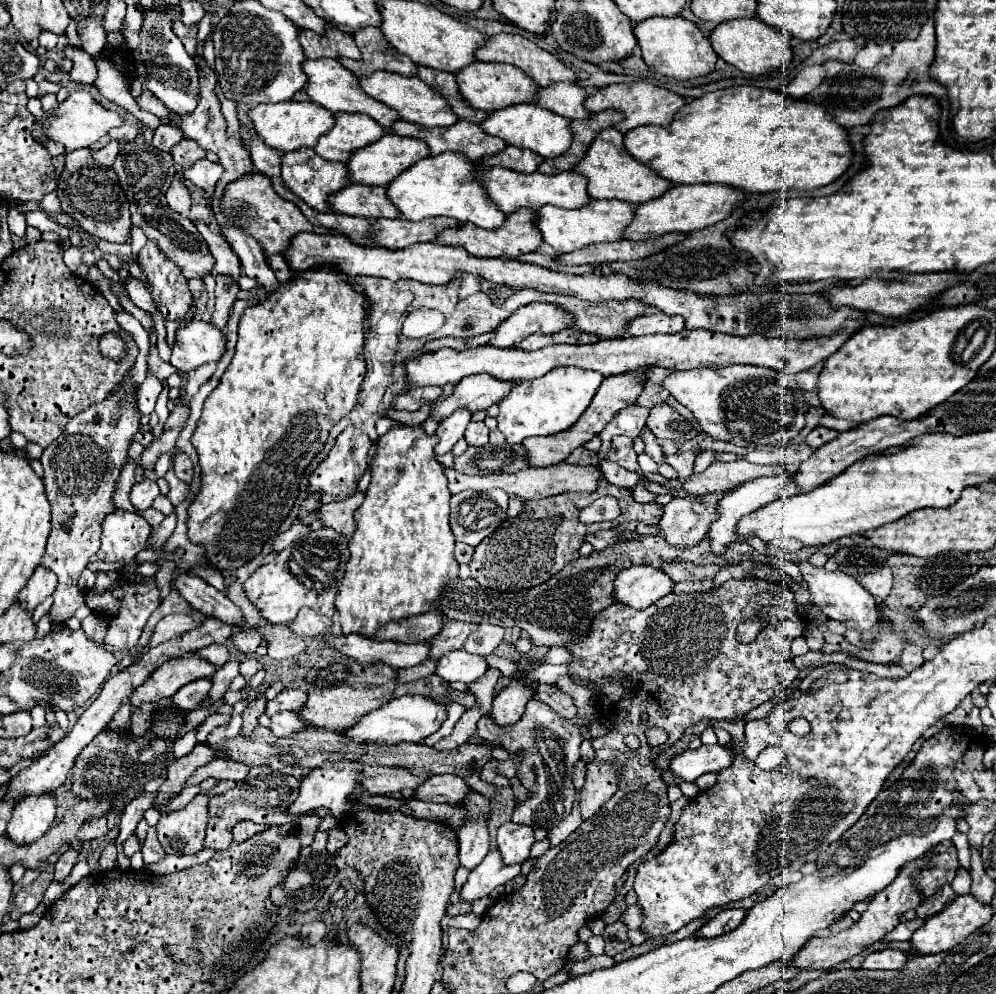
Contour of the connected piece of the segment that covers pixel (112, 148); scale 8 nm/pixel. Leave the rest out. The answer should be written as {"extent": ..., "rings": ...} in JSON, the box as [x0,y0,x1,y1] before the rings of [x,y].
{"extent":[94,140,120,166],"rings":[[[112,140],[108,146],[104,146],[102,150],[98,150],[98,152],[94,154],[94,160],[96,160],[98,164],[112,166],[114,160],[116,160],[116,156],[118,156],[118,152],[120,152],[120,144],[118,144],[116,140]]]}

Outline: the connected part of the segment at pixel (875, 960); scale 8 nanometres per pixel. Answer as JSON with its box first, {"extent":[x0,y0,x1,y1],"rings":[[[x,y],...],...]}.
{"extent":[862,950,906,970],"rings":[[[880,950],[880,952],[872,952],[864,958],[862,968],[866,970],[900,970],[906,964],[906,954],[900,950]]]}

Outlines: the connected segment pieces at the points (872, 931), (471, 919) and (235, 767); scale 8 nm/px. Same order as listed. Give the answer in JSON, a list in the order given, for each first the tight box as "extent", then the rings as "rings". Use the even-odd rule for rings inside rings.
[{"extent":[786,856,928,970],"rings":[[[924,856],[924,860],[918,860],[916,864],[908,864],[908,868],[904,868],[904,872],[888,888],[884,888],[884,892],[878,892],[876,896],[872,896],[872,900],[868,900],[868,910],[862,914],[862,918],[858,922],[852,924],[852,928],[842,930],[838,934],[824,936],[824,938],[814,936],[790,962],[786,962],[786,966],[798,968],[798,970],[832,970],[836,964],[846,962],[846,960],[854,958],[856,954],[864,952],[866,948],[870,948],[872,944],[880,942],[900,922],[900,914],[904,914],[910,908],[920,906],[922,900],[920,900],[920,894],[916,892],[912,874],[918,872],[926,862],[928,862],[928,856]]]},{"extent":[444,914,482,930],"rings":[[[464,914],[464,916],[454,916],[454,918],[446,918],[444,922],[448,926],[456,926],[456,928],[464,928],[464,930],[476,930],[478,924],[480,924],[482,916],[476,916],[476,914]]]},{"extent":[186,758,248,786],"rings":[[[216,758],[212,762],[208,762],[206,766],[200,766],[188,780],[186,786],[194,786],[194,784],[200,784],[202,780],[208,780],[208,778],[216,778],[216,780],[242,780],[246,778],[248,774],[248,766],[244,764],[238,764],[238,762],[228,762],[228,760],[222,760],[222,758]]]}]

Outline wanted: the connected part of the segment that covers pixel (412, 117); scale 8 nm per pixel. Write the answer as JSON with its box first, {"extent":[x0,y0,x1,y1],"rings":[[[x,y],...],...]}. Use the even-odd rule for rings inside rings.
{"extent":[360,72,458,128],"rings":[[[374,72],[372,76],[360,80],[360,86],[362,90],[376,98],[378,102],[384,102],[386,106],[394,108],[402,120],[406,122],[414,122],[418,126],[426,126],[426,128],[432,128],[432,126],[440,126],[440,128],[448,128],[452,126],[458,116],[454,114],[454,110],[448,106],[446,98],[442,94],[438,94],[436,90],[432,90],[426,82],[422,82],[420,78],[404,78],[400,74],[388,74],[388,72]]]}

